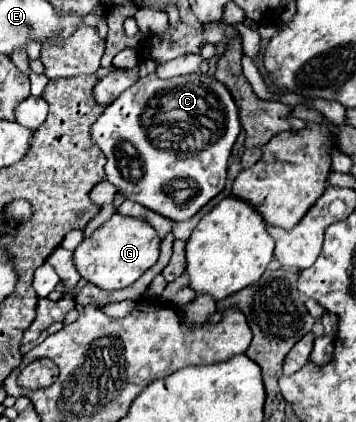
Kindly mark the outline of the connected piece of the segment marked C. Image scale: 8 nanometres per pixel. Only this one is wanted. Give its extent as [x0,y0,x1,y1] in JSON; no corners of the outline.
[92,73,238,221]

